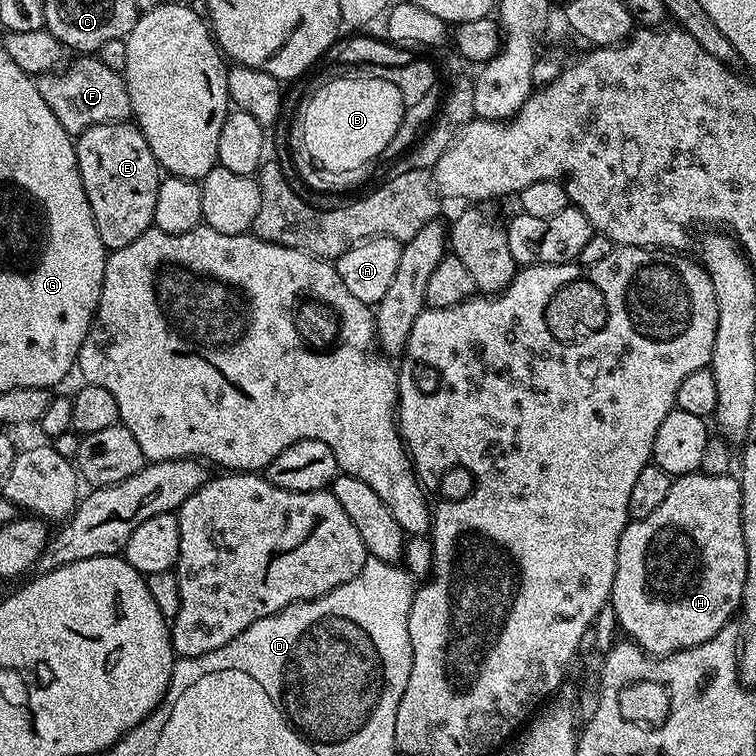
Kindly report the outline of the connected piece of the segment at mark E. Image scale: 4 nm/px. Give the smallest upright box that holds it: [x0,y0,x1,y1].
[74,122,162,250]

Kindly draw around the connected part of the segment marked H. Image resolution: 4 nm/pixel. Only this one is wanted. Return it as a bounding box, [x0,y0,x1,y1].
[610,472,746,656]

